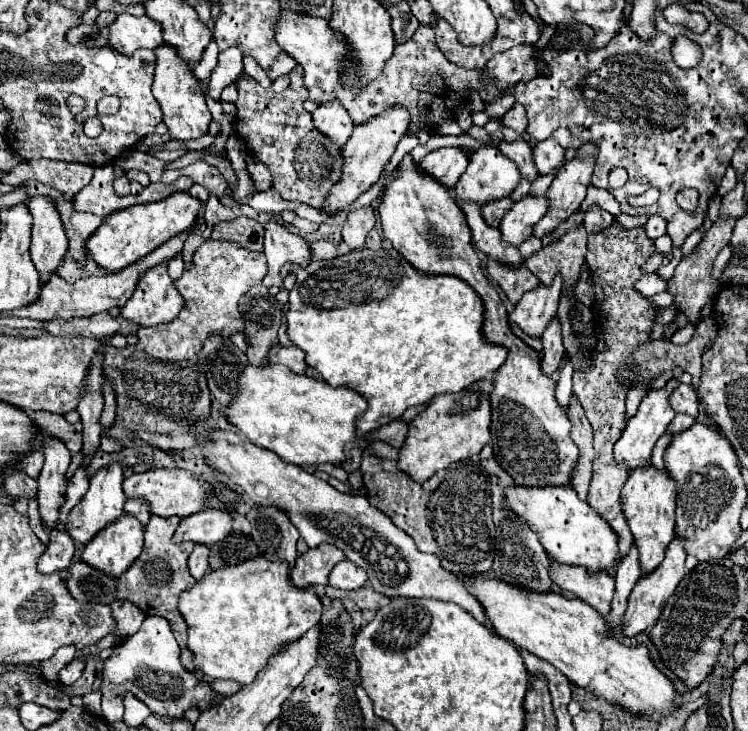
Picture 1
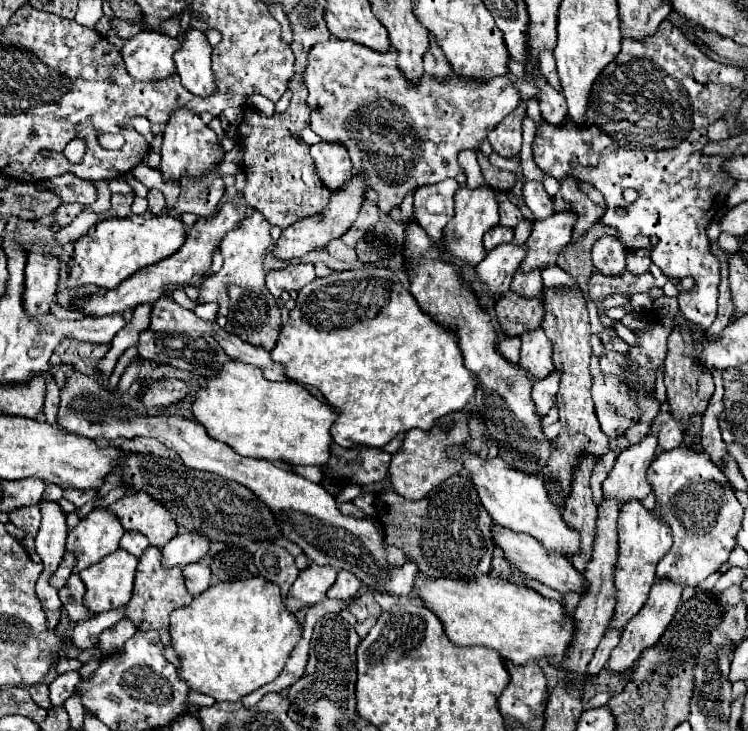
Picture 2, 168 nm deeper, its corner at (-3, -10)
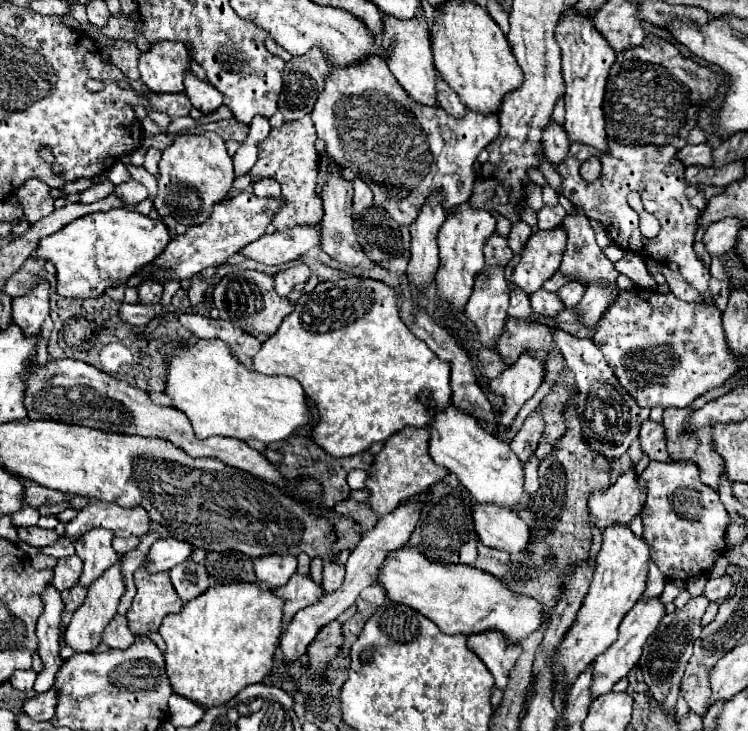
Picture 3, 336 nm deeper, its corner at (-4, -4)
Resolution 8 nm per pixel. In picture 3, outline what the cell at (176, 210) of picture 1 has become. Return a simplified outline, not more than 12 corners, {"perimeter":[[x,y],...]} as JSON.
{"perimeter":[[114,208],[40,240],[56,292],[96,298],[172,240],[162,220]]}

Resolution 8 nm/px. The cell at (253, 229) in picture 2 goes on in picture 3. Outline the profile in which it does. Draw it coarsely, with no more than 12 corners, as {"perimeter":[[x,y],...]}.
{"perimeter":[[276,180],[254,184],[254,194],[262,198],[280,198]]}

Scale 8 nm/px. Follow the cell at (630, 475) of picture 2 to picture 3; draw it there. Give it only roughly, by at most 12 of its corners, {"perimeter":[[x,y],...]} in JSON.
{"perimeter":[[636,464],[588,502],[590,524],[630,524],[646,500]]}

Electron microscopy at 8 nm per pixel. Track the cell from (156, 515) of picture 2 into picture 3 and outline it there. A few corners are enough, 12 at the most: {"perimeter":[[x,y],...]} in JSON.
{"perimeter":[[94,500],[66,524],[76,540],[90,528],[144,536],[152,520],[142,506]]}

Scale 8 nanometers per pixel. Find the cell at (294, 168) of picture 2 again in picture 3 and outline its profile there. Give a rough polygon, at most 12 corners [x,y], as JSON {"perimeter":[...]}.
{"perimeter":[[310,114],[258,144],[252,182],[274,178],[276,230],[318,224],[318,150]]}

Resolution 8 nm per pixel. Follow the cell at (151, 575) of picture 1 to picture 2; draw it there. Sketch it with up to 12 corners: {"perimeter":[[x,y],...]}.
{"perimeter":[[161,550],[139,558],[127,618],[169,644],[169,614],[191,604],[181,568]]}

